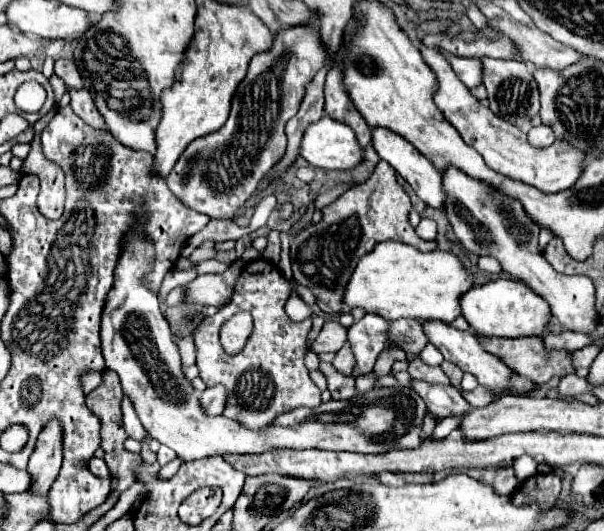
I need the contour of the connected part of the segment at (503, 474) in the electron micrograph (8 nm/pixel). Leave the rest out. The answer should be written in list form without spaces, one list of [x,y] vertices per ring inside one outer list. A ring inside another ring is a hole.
[[[503,467],[503,469],[497,469],[497,471],[481,471],[481,473],[477,473],[475,479],[491,485],[497,495],[511,495],[521,483],[521,481],[517,481],[511,467]]]

